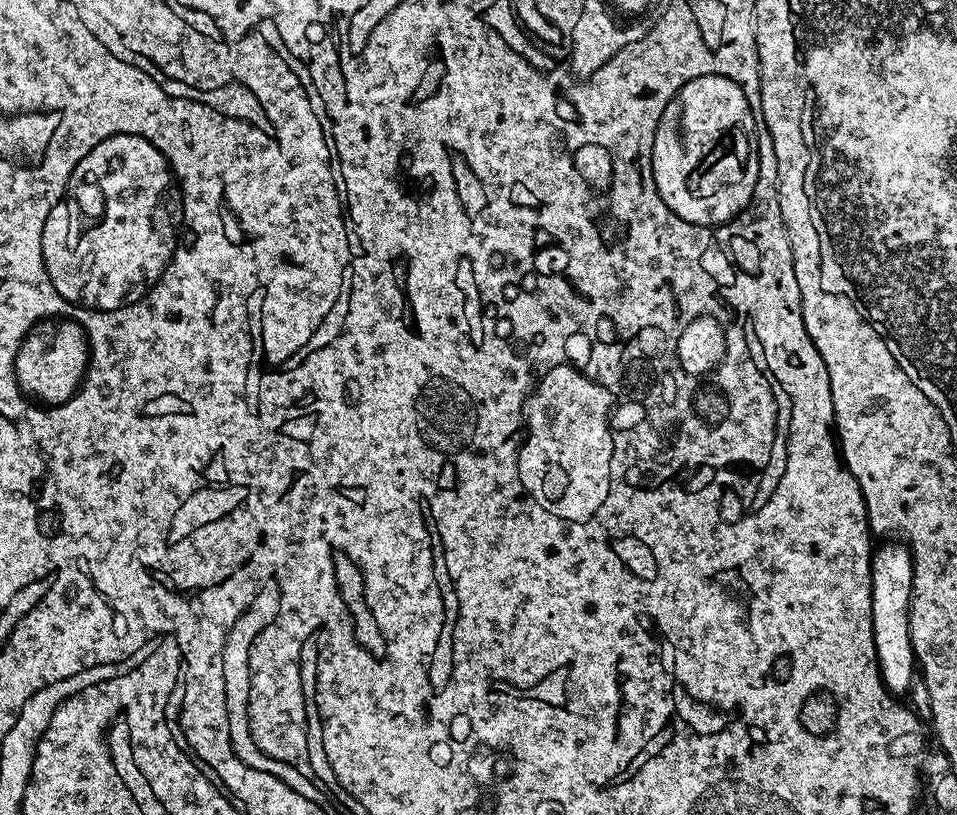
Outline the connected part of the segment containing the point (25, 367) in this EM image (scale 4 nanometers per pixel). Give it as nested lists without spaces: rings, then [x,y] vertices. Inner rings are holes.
[[[59,320],[44,322],[33,328],[16,351],[16,382],[21,392],[48,406],[66,403],[83,384],[84,374],[88,371],[85,329],[81,325],[79,328],[72,320]]]

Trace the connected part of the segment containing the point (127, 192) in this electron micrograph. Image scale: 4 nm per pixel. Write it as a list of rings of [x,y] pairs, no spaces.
[[[118,134],[117,136],[111,136],[110,138],[106,138],[102,142],[98,142],[98,146],[94,146],[94,150],[90,150],[84,158],[80,161],[80,163],[76,164],[76,169],[72,172],[72,179],[68,181],[68,189],[64,191],[64,196],[60,201],[52,207],[50,210],[50,214],[46,218],[46,226],[43,228],[44,237],[42,238],[42,254],[44,255],[44,268],[48,272],[48,277],[50,278],[50,282],[54,286],[54,290],[56,291],[57,297],[61,301],[64,300],[68,304],[81,304],[82,307],[88,308],[87,310],[95,310],[97,312],[113,312],[115,308],[122,308],[125,304],[131,304],[134,300],[141,300],[146,293],[148,293],[149,288],[152,287],[153,284],[159,280],[160,275],[164,273],[164,269],[168,267],[168,263],[172,261],[172,253],[175,252],[176,246],[178,243],[178,232],[176,236],[176,224],[178,228],[178,221],[182,216],[182,204],[179,199],[176,200],[172,196],[164,196],[168,192],[168,187],[174,184],[174,176],[170,171],[170,165],[168,160],[160,151],[155,148],[154,145],[150,143],[149,140],[145,136],[135,136],[134,134]]]

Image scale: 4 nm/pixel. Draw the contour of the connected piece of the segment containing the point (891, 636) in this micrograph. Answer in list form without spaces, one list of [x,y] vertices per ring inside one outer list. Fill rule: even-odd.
[[[884,544],[872,553],[872,629],[874,630],[874,650],[876,661],[880,667],[880,676],[884,680],[884,686],[893,696],[903,697],[903,692],[912,688],[912,679],[918,676],[918,661],[916,651],[912,648],[910,638],[910,618],[908,611],[912,609],[912,554],[909,545]]]

